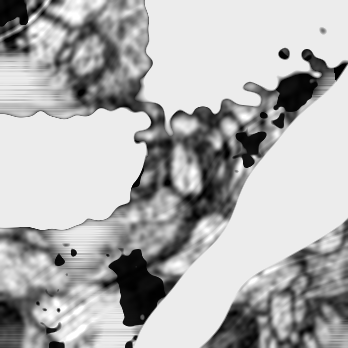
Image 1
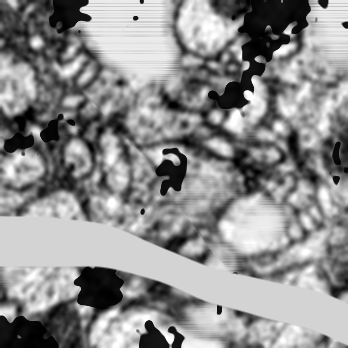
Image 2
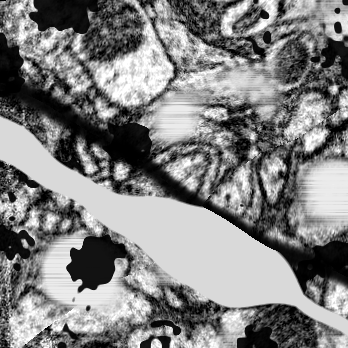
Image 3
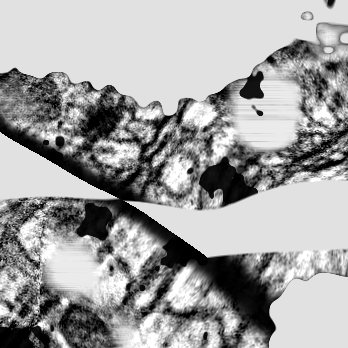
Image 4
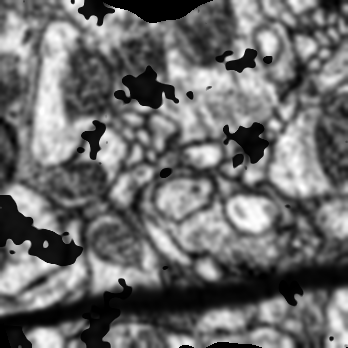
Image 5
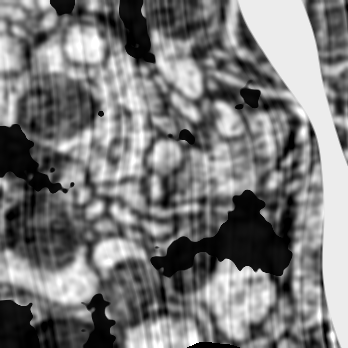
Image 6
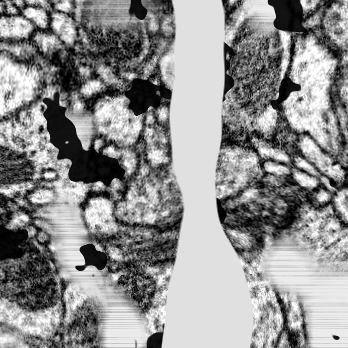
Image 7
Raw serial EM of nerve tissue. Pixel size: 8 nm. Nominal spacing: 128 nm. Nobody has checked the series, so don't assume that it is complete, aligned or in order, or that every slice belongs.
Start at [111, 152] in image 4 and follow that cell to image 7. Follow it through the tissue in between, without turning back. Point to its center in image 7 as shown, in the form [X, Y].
[123, 245]

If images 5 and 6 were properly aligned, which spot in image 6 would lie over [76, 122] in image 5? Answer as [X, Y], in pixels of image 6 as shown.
[64, 254]

